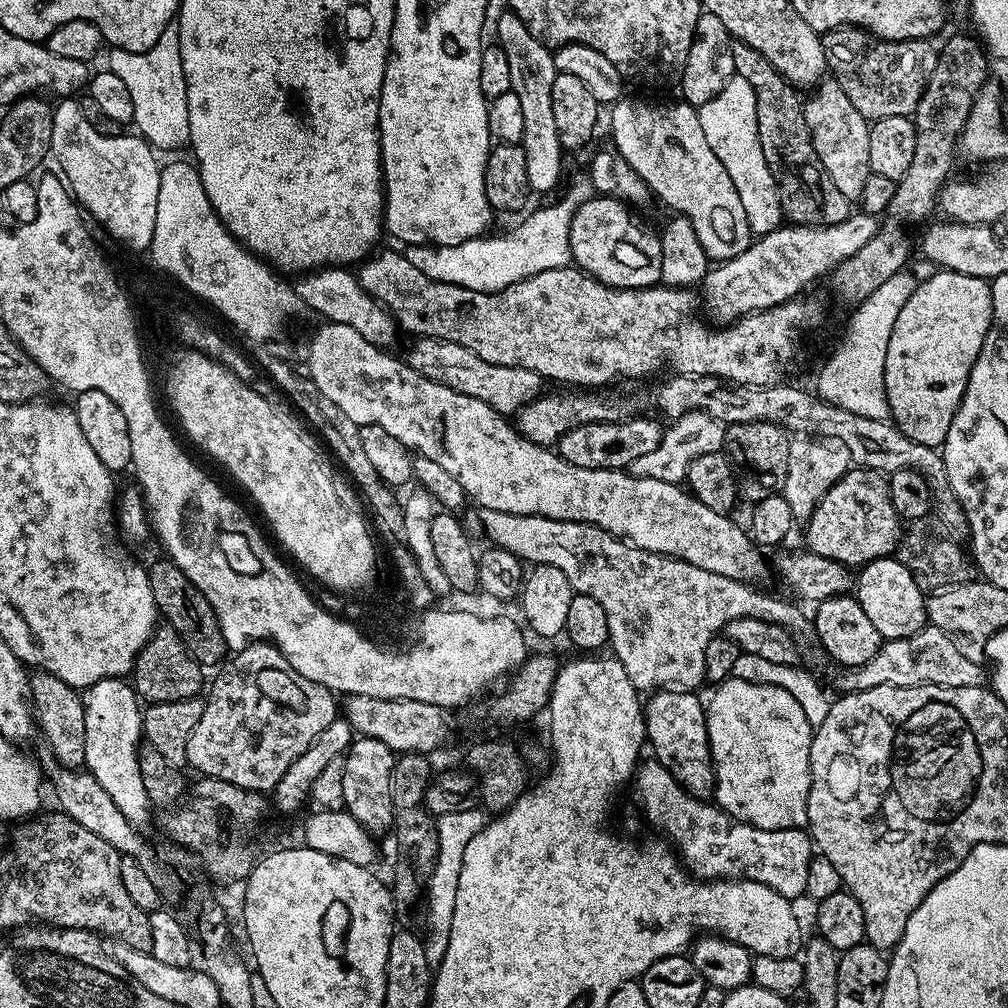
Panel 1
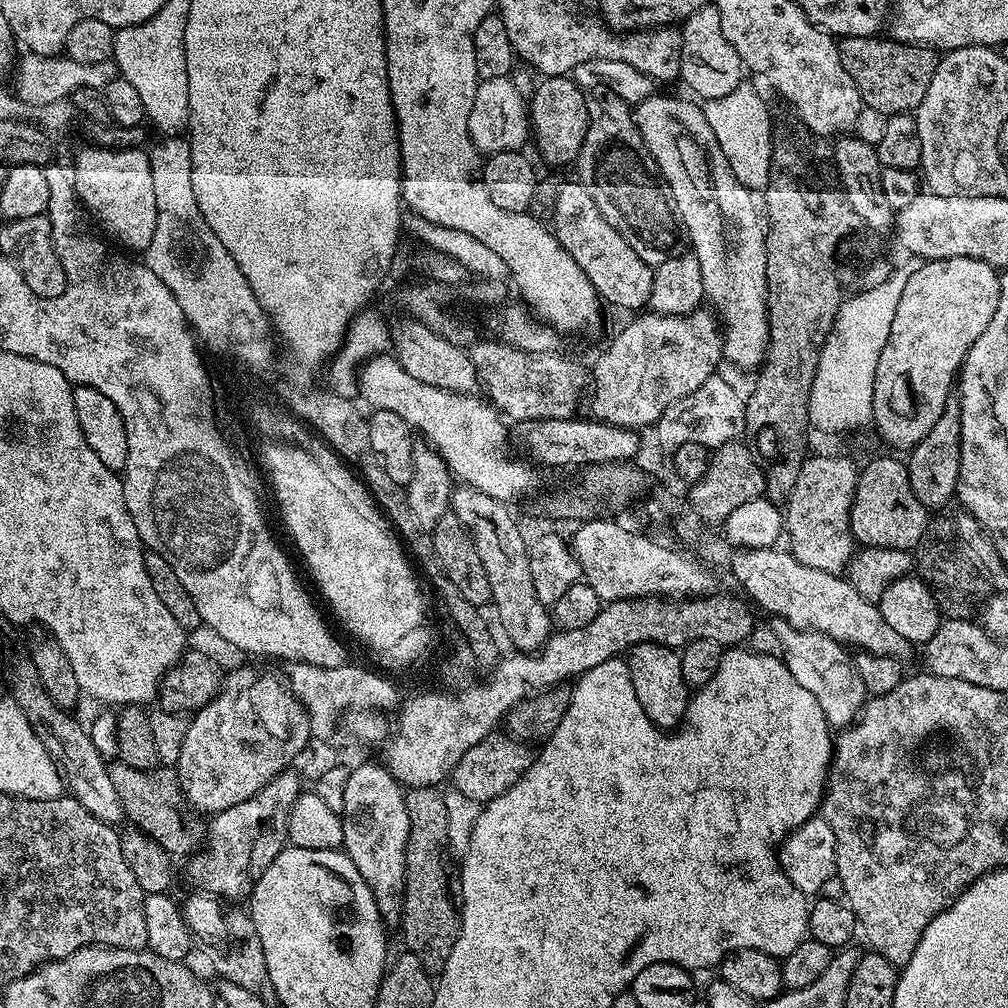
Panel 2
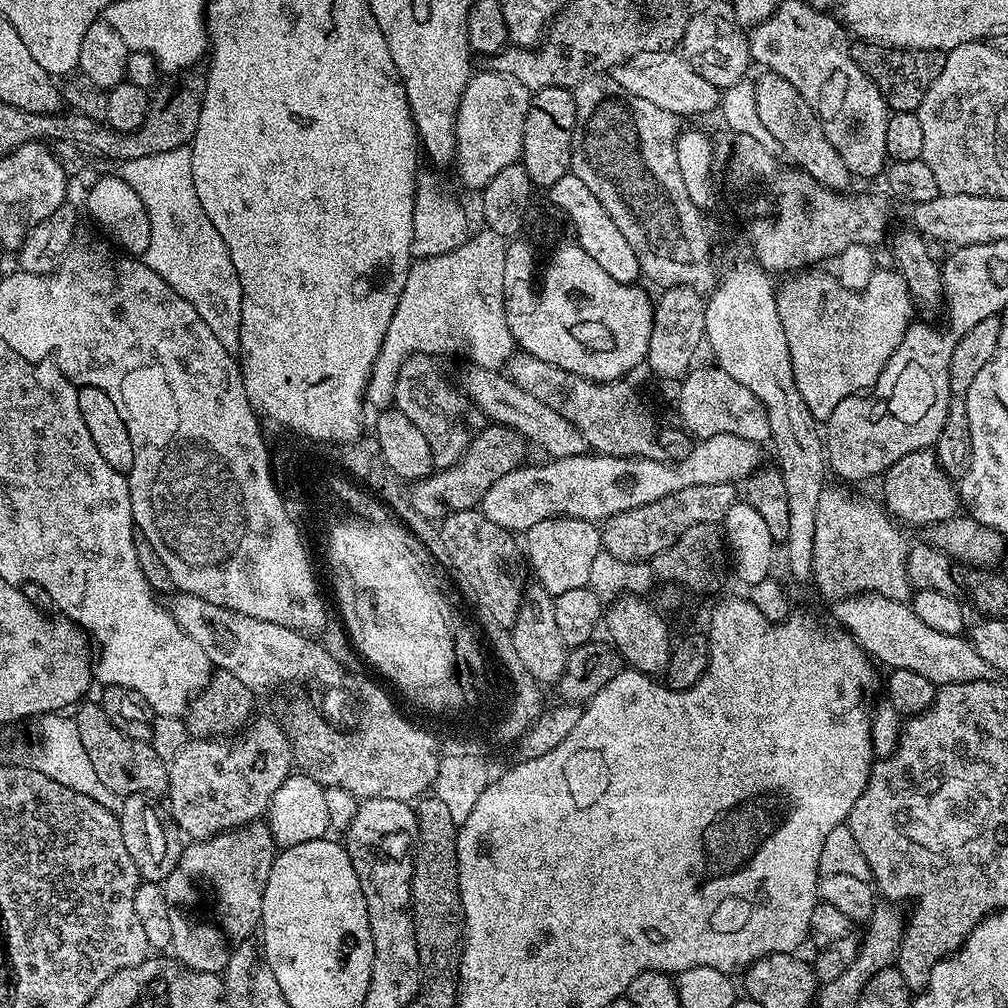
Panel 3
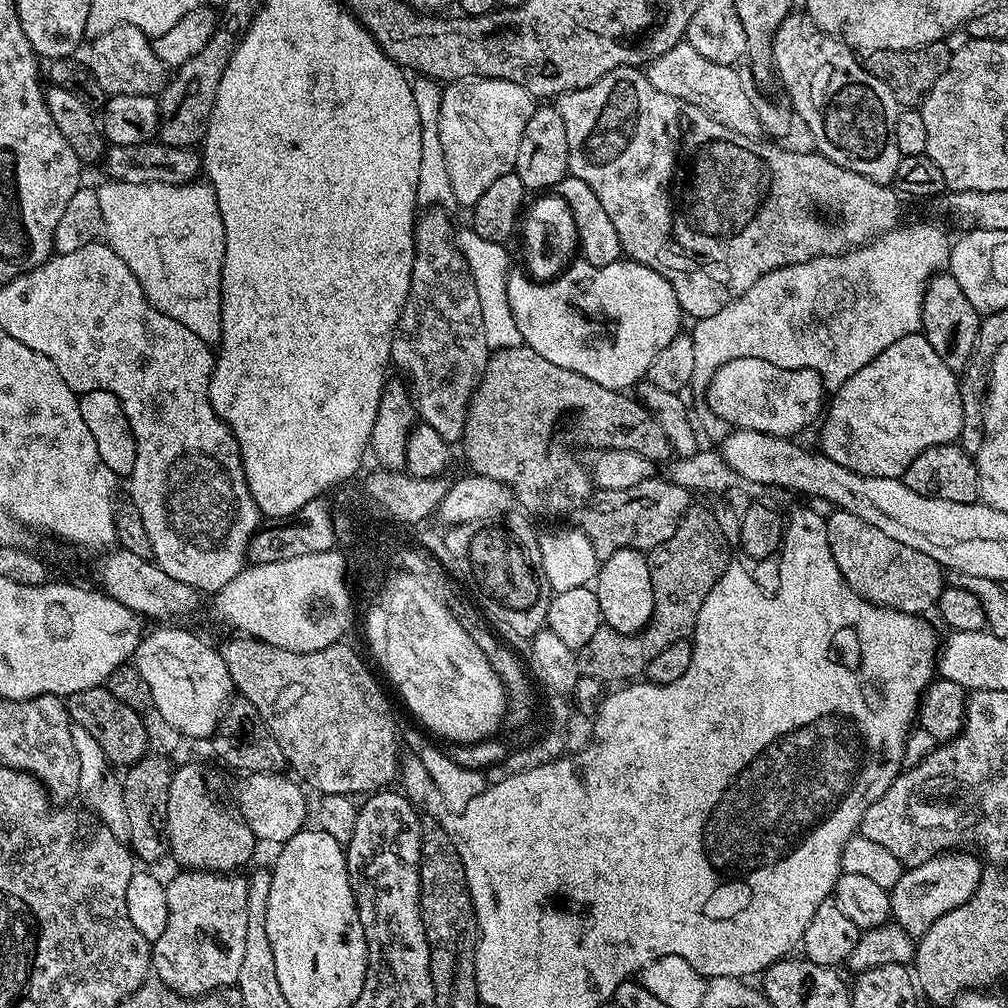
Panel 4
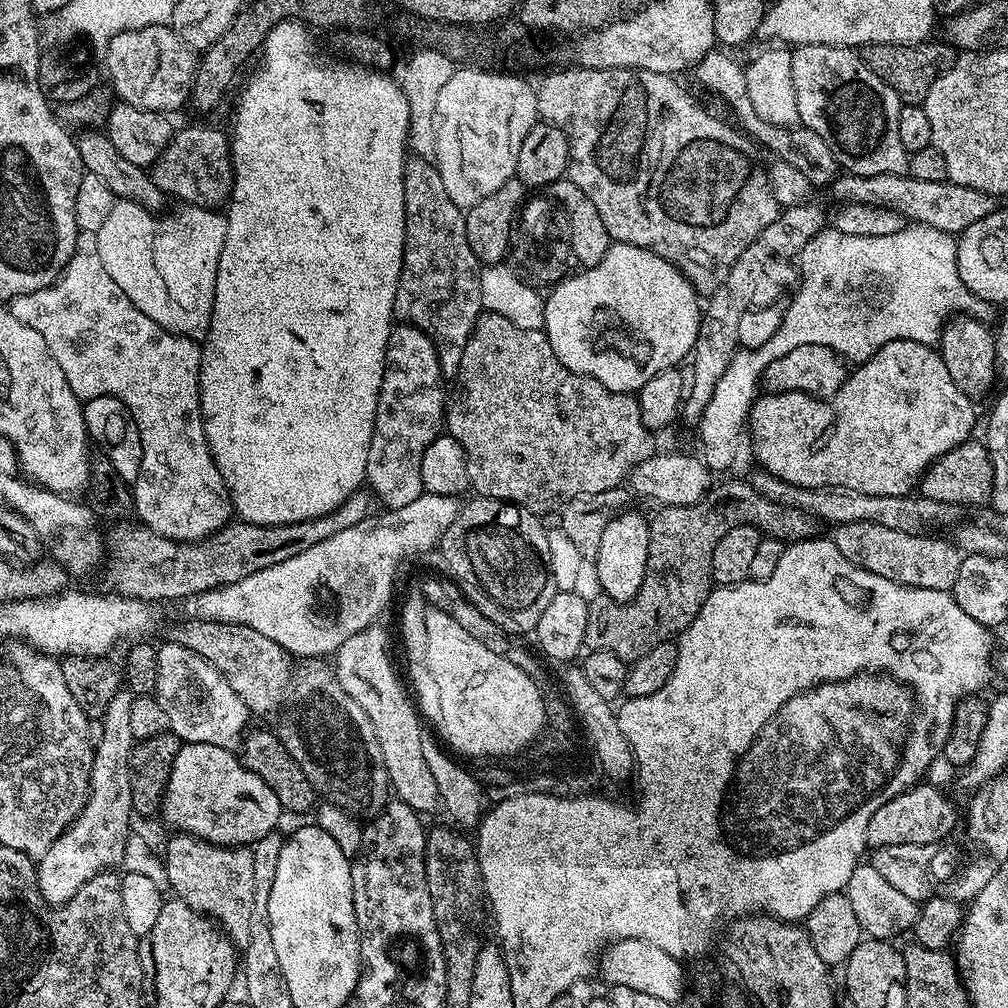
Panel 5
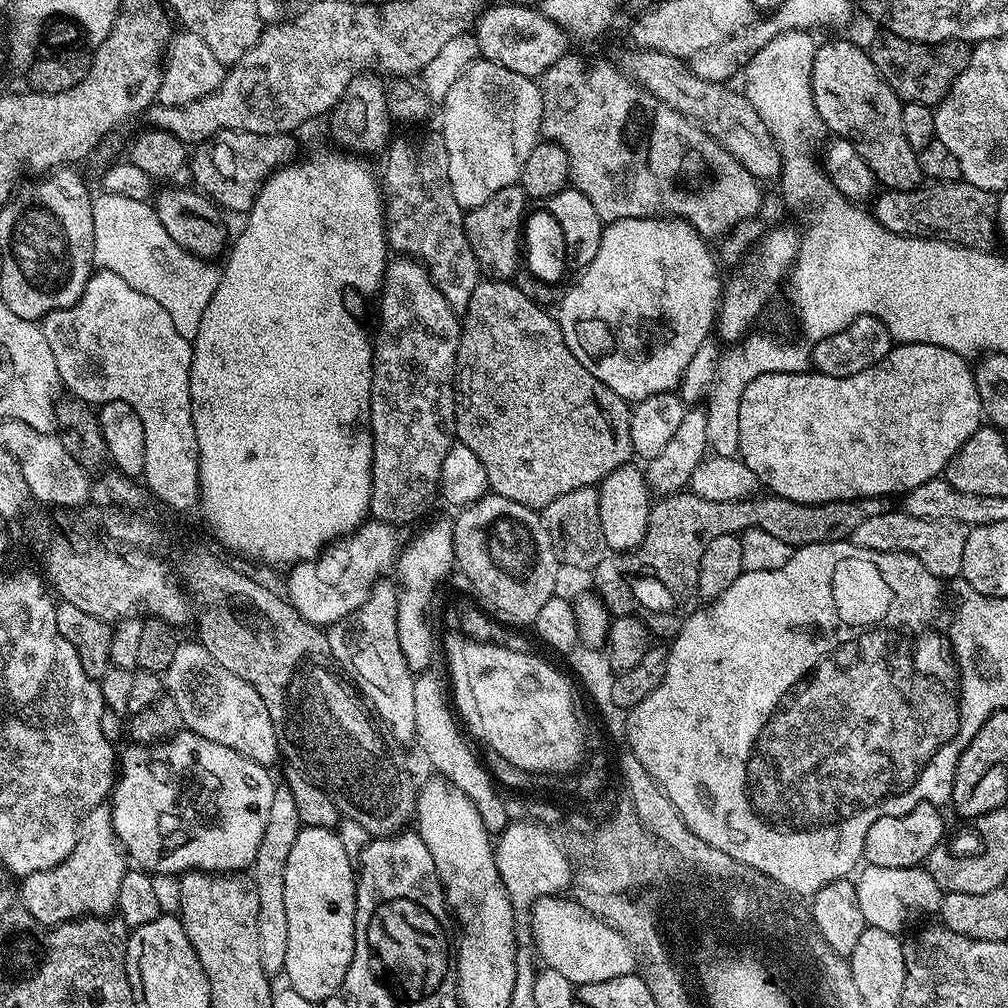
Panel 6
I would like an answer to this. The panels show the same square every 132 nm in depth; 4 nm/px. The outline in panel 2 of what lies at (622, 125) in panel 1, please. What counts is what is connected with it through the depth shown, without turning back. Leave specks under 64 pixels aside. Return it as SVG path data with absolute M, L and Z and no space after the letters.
M650 95L635 105L636 128L668 186L687 239L692 239L690 250L698 258L698 266L702 266L704 295L718 313L723 359L756 370L768 352L766 228L757 201L752 201L753 193L734 178L722 146L718 146L718 138L714 138L714 130L706 122L703 107L692 100Z

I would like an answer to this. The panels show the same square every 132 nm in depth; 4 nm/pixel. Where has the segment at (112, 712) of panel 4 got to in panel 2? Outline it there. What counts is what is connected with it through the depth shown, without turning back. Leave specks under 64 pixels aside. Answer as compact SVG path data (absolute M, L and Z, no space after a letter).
M123 762L113 763L109 767L110 782L114 782L114 791L117 792L120 799L120 807L123 815L133 820L135 827L141 832L147 832L162 850L166 850L168 855L173 858L188 858L201 847L202 844L202 824L200 828L201 817L194 814L187 800L184 798L184 787L180 785L180 775L172 766L156 766L151 770L135 768Z

